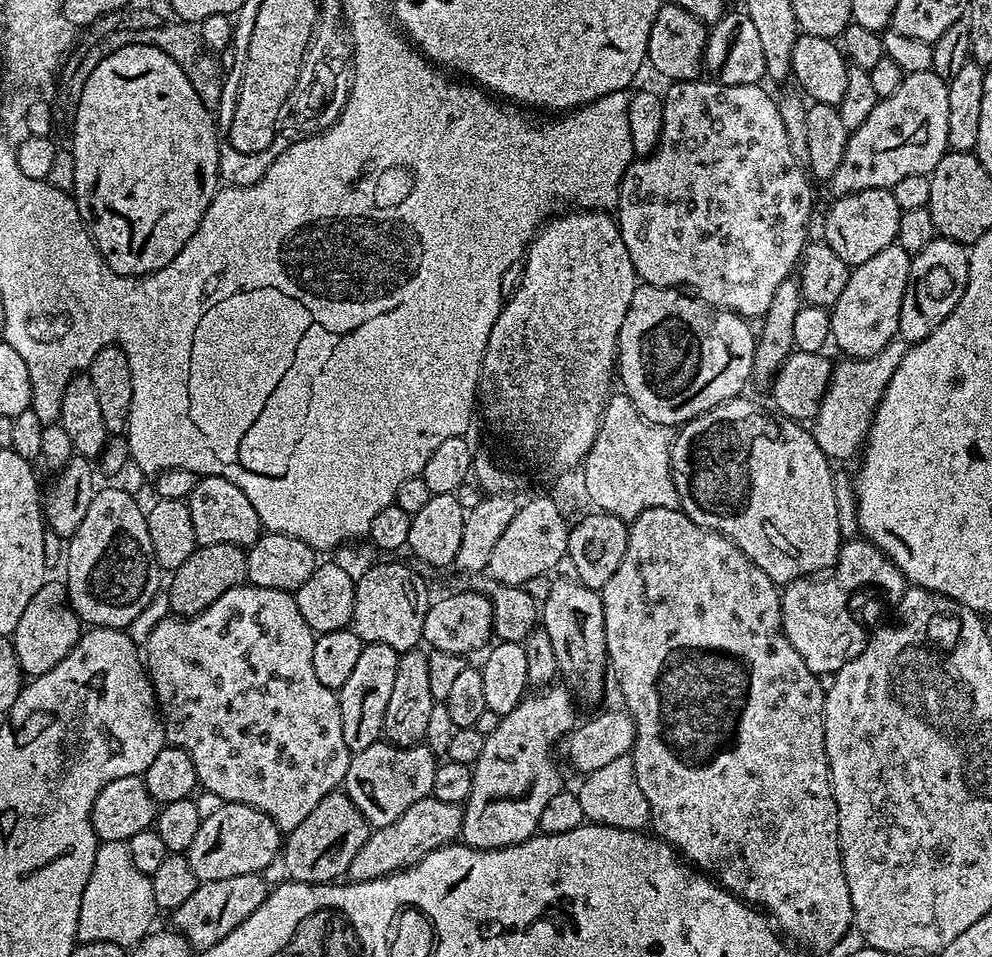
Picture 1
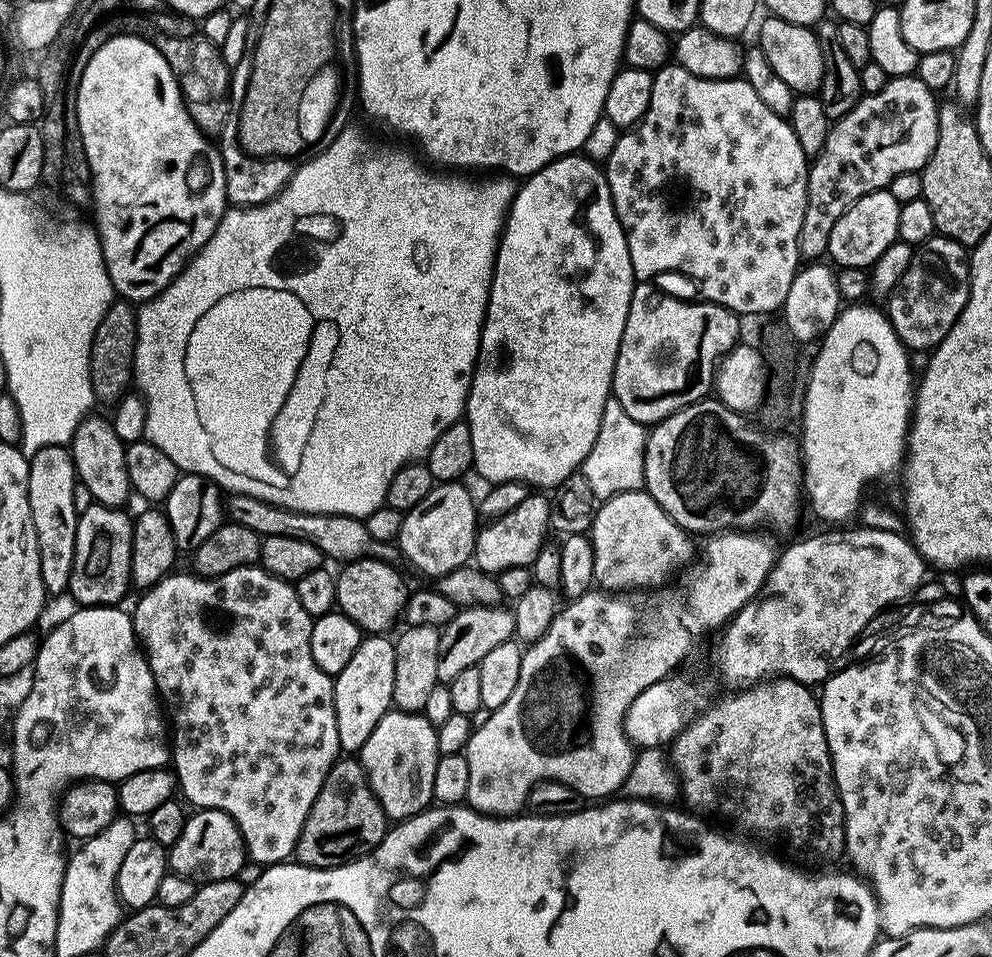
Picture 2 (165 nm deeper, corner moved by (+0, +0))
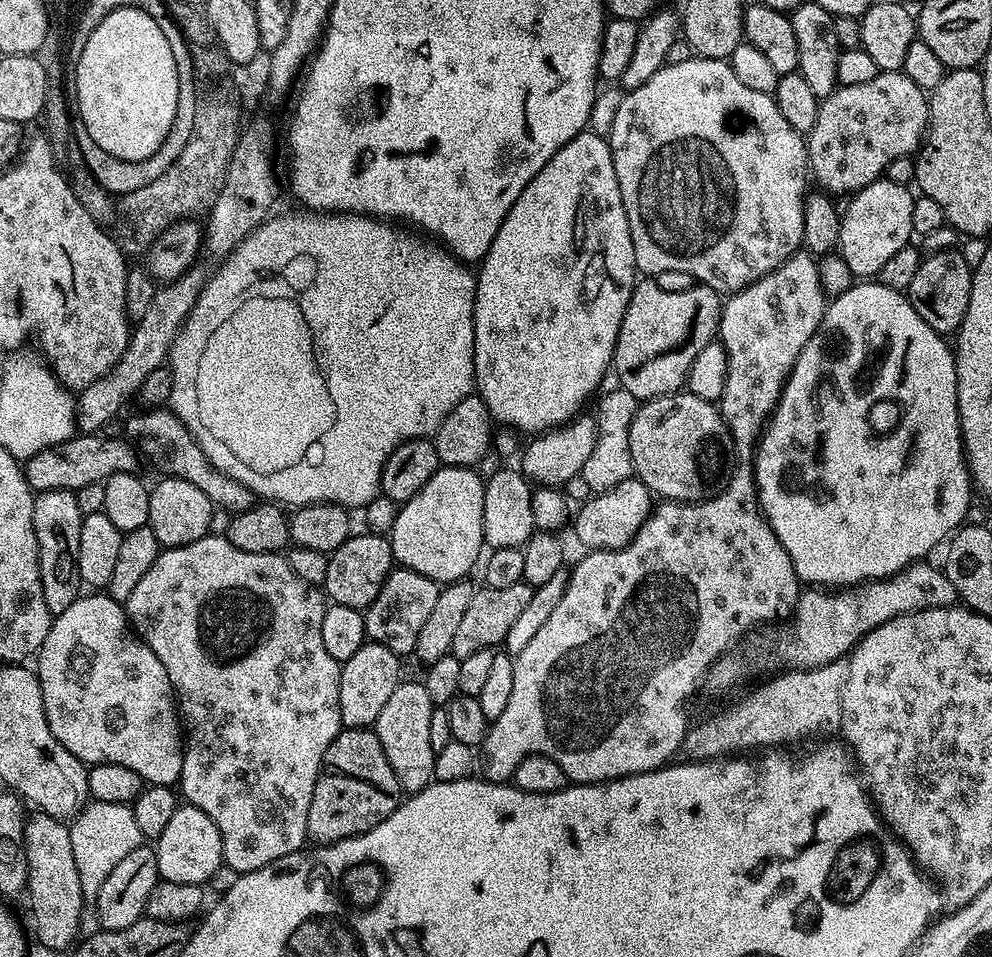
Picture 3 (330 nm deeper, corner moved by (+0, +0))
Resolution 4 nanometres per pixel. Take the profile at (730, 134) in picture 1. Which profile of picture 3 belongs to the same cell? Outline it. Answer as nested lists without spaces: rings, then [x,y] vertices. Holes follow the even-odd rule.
[[[693,54],[686,62],[667,63],[663,68],[658,70],[658,74],[654,74],[654,78],[644,82],[642,86],[627,89],[622,98],[622,106],[618,106],[618,115],[614,118],[614,126],[607,136],[607,142],[612,151],[614,158],[614,174],[618,178],[618,186],[622,194],[622,202],[626,210],[626,218],[630,226],[630,238],[634,242],[634,258],[636,259],[636,267],[645,277],[660,278],[663,272],[685,272],[688,276],[693,276],[693,281],[705,284],[708,288],[713,288],[718,294],[731,294],[733,292],[741,292],[746,286],[750,286],[754,282],[758,282],[758,278],[762,278],[766,274],[770,274],[778,266],[782,266],[795,252],[801,251],[804,243],[803,238],[803,218],[804,218],[804,201],[806,193],[809,191],[808,180],[810,184],[810,165],[808,163],[808,146],[805,137],[798,131],[794,130],[794,126],[790,126],[790,122],[786,122],[786,118],[782,118],[782,110],[778,110],[775,99],[772,96],[762,94],[758,90],[750,90],[750,86],[745,86],[741,80],[737,78],[728,60],[715,60],[714,58],[706,58]]]

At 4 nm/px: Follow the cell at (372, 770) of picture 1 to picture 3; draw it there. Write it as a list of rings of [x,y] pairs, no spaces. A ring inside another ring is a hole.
[[[405,679],[390,694],[390,699],[378,714],[374,731],[378,742],[382,742],[382,750],[386,750],[386,758],[398,774],[398,782],[405,793],[420,792],[433,783],[434,762],[436,751],[430,746],[430,718],[433,710],[432,699],[422,682],[416,684],[412,680]]]

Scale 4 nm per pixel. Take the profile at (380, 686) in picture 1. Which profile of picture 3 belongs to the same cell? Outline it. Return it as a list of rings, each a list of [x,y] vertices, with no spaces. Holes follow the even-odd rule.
[[[366,642],[354,654],[354,658],[343,661],[340,665],[340,689],[338,706],[340,722],[344,728],[372,728],[378,714],[390,699],[390,694],[402,683],[400,676],[401,657],[391,652],[386,646],[375,642]]]

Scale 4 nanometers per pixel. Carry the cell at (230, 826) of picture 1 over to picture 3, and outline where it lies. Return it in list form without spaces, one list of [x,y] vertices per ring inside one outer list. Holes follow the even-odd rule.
[[[187,802],[181,803],[174,810],[166,830],[162,830],[160,837],[154,841],[154,847],[161,880],[204,886],[224,864],[222,834],[218,834],[218,826],[210,822],[205,812]]]

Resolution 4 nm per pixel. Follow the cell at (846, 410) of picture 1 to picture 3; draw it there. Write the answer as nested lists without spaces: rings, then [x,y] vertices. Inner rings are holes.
[[[856,282],[825,307],[824,317],[814,338],[810,338],[802,354],[798,354],[798,362],[794,362],[794,370],[786,382],[784,393],[761,435],[754,457],[754,471],[756,499],[764,513],[764,519],[774,530],[778,542],[782,542],[786,554],[790,554],[790,562],[794,562],[794,570],[805,585],[815,586],[820,590],[848,590],[870,580],[886,580],[890,576],[897,576],[911,564],[931,557],[928,555],[940,543],[943,545],[969,519],[968,507],[972,504],[974,481],[964,455],[964,438],[960,435],[956,354],[949,341],[947,344],[944,340],[947,339],[941,333],[922,322],[918,310],[914,310],[903,291],[891,289],[879,282]],[[808,428],[912,428],[912,464],[908,464],[908,472],[904,472],[904,468],[900,468],[900,472],[892,472],[892,468],[888,468],[888,472],[880,472],[880,476],[876,476],[876,468],[872,468],[872,460],[868,460],[868,456],[832,456],[832,460],[824,456],[824,460],[816,460],[816,452],[808,452]]]

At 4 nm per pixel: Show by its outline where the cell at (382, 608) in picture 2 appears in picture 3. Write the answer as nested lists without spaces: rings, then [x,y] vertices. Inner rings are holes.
[[[365,531],[363,535],[349,536],[346,542],[342,542],[342,546],[338,546],[338,550],[328,556],[322,588],[333,604],[367,610],[374,598],[378,598],[386,578],[393,570],[391,539],[388,536],[375,536],[370,531]]]

